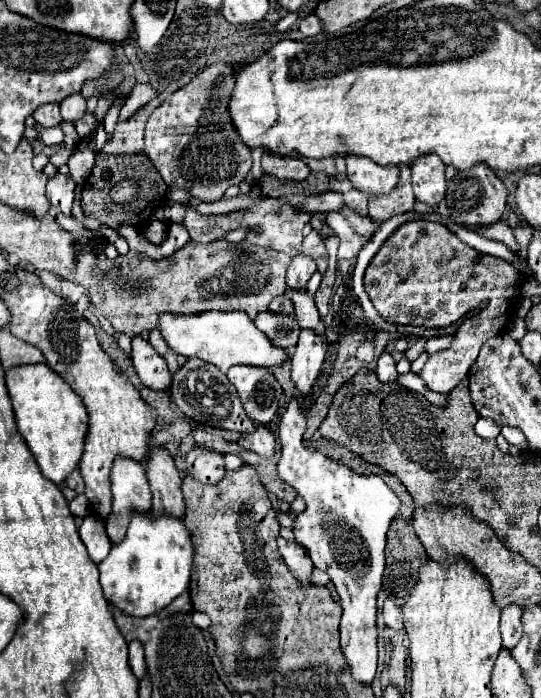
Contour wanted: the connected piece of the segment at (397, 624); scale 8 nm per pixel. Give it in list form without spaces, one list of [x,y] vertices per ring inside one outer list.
[[[392,598],[385,600],[384,606],[381,609],[381,614],[386,626],[395,630],[404,628],[400,605],[398,605]]]

